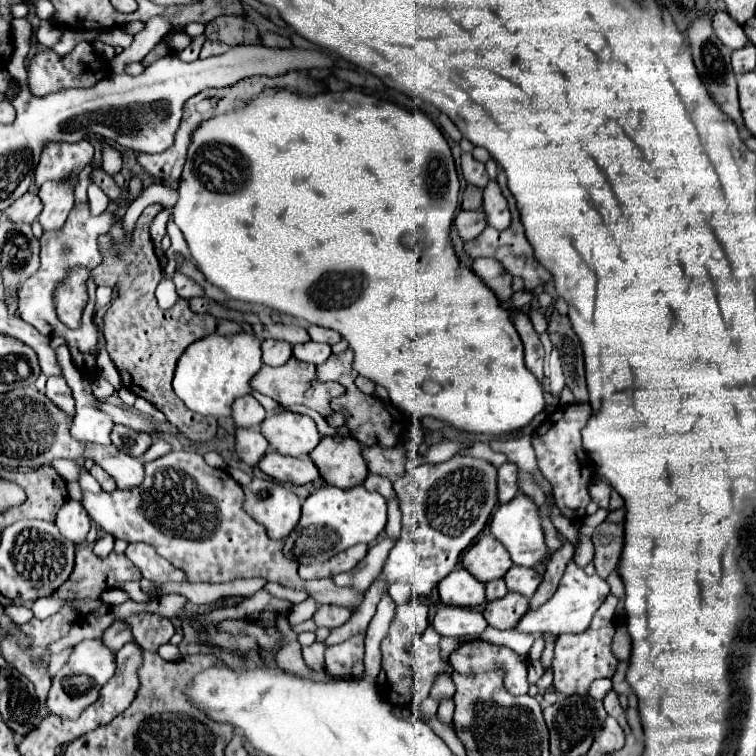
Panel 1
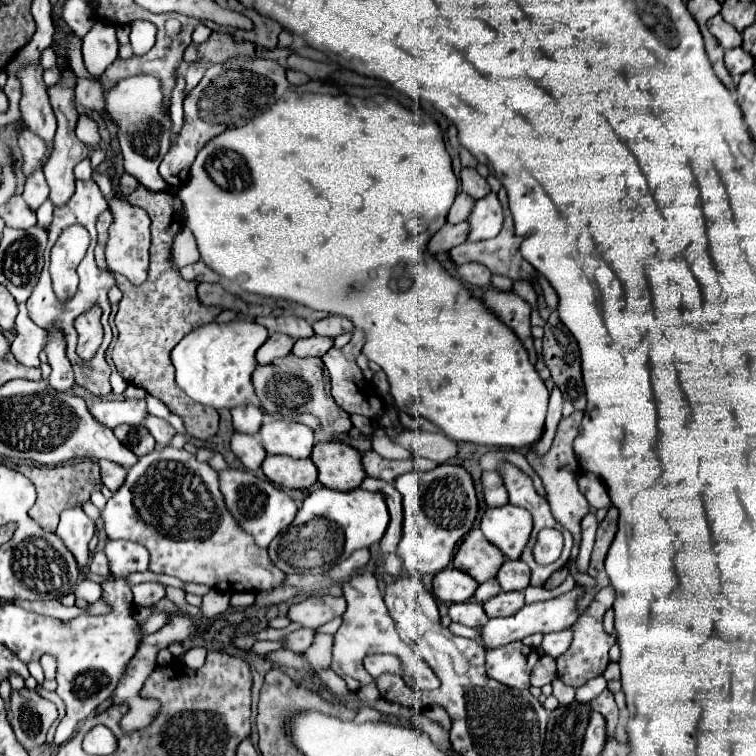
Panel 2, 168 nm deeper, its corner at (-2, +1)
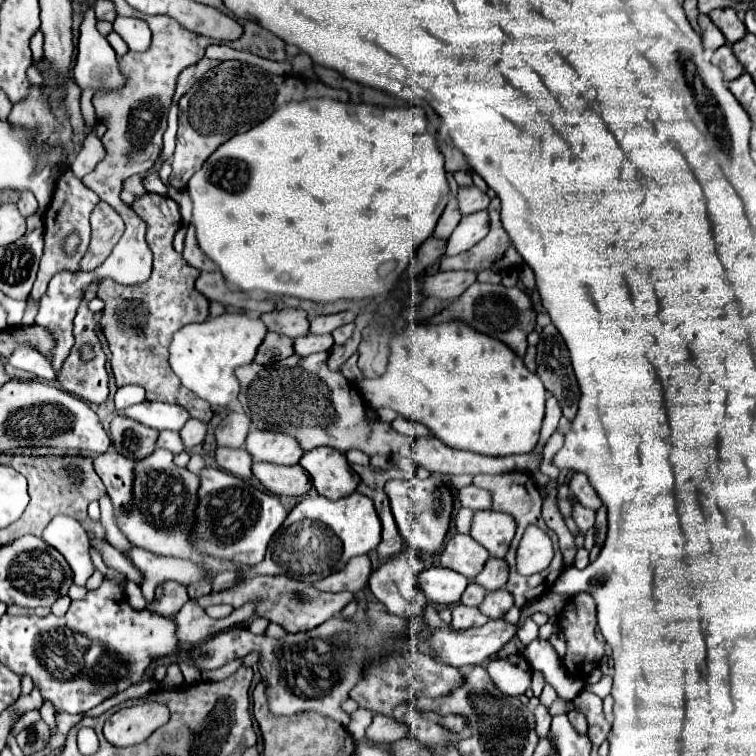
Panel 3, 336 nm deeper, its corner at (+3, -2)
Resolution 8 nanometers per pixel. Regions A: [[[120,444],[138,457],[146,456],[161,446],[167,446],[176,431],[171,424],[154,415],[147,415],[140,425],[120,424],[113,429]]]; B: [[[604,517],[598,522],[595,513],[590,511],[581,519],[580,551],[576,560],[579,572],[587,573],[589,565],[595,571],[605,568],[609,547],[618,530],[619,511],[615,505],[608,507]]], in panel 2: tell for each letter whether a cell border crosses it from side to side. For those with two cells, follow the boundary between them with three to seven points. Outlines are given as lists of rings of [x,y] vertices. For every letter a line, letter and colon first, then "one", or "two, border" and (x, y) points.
A: two, border (139, 425), (142, 425), (152, 435), (157, 446)
B: two, border (599, 522), (589, 556), (590, 564)

